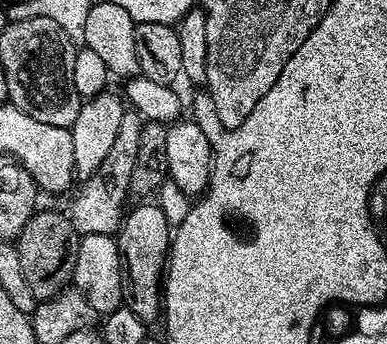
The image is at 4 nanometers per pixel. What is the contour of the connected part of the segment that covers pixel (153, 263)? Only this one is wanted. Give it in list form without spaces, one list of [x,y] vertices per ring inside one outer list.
[[[140,202],[132,213],[123,217],[118,228],[118,243],[120,255],[126,265],[126,306],[138,314],[145,322],[152,322],[152,319],[159,317],[162,312],[162,281],[166,276],[166,261],[170,251],[170,241],[174,235],[173,229],[168,228],[168,216],[159,208],[156,202]]]

